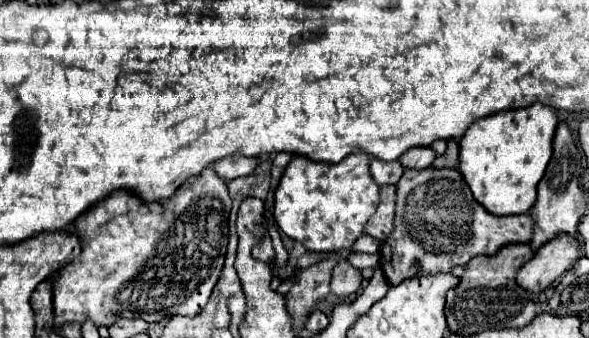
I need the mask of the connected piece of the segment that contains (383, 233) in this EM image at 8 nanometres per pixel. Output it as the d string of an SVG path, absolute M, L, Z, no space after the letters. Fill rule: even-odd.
M390 185L380 187L380 205L364 227L366 235L376 237L380 241L388 239L388 235L394 231L394 203L396 203L396 187L394 189L390 189Z

